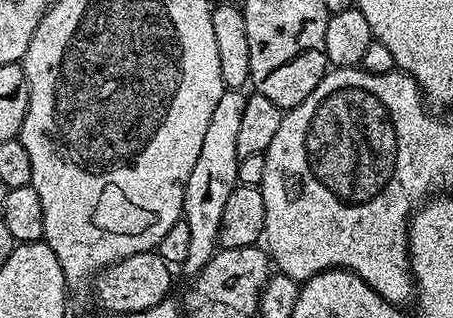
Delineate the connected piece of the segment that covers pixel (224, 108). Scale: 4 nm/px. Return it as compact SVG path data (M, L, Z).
M228 88L222 96L218 96L218 105L210 115L210 125L206 128L206 136L202 139L202 152L198 152L198 161L194 164L194 172L190 172L190 180L184 189L184 213L182 221L190 224L190 256L182 267L183 273L195 276L204 265L216 255L220 240L222 224L222 208L226 208L226 200L230 200L230 192L238 185L241 158L238 156L238 132L242 129L242 112L246 112L246 94L240 88Z

